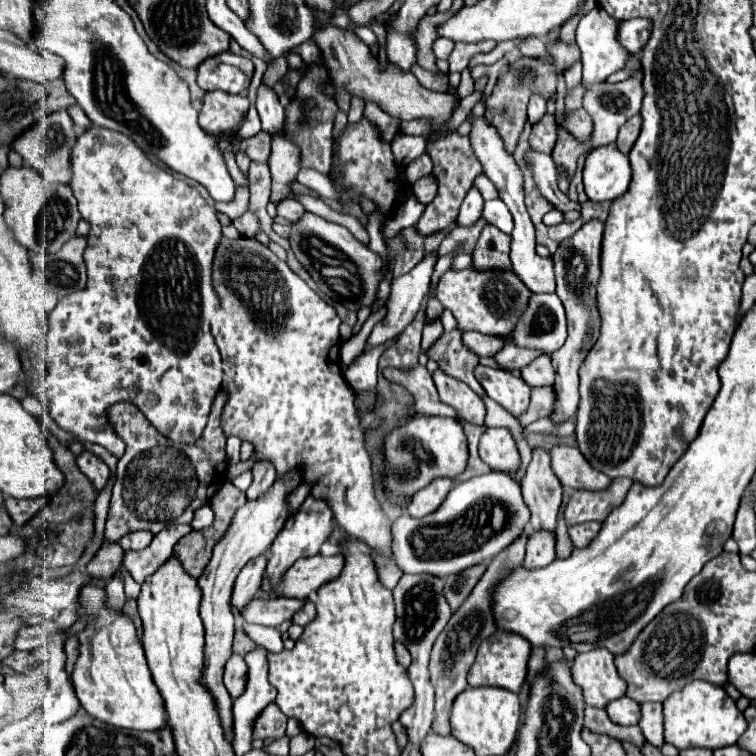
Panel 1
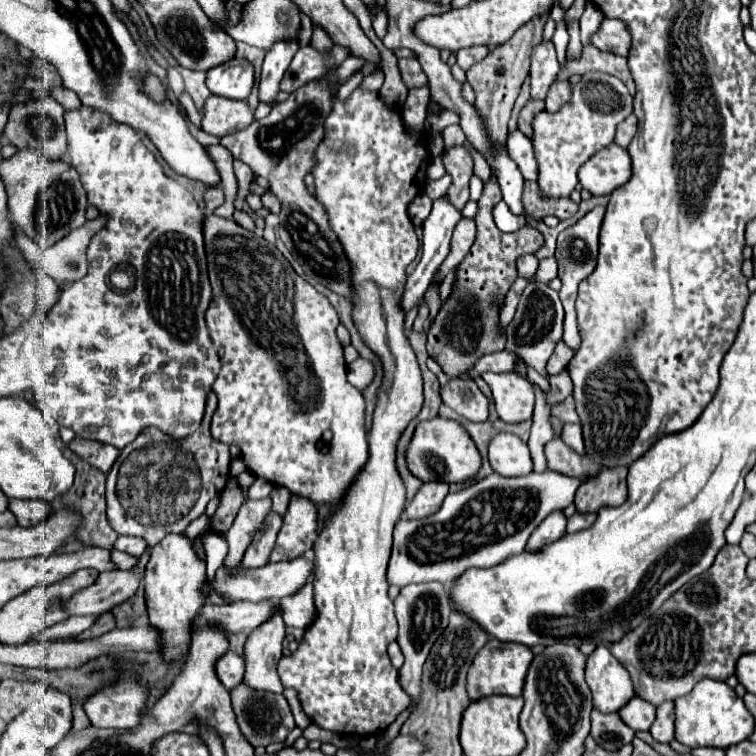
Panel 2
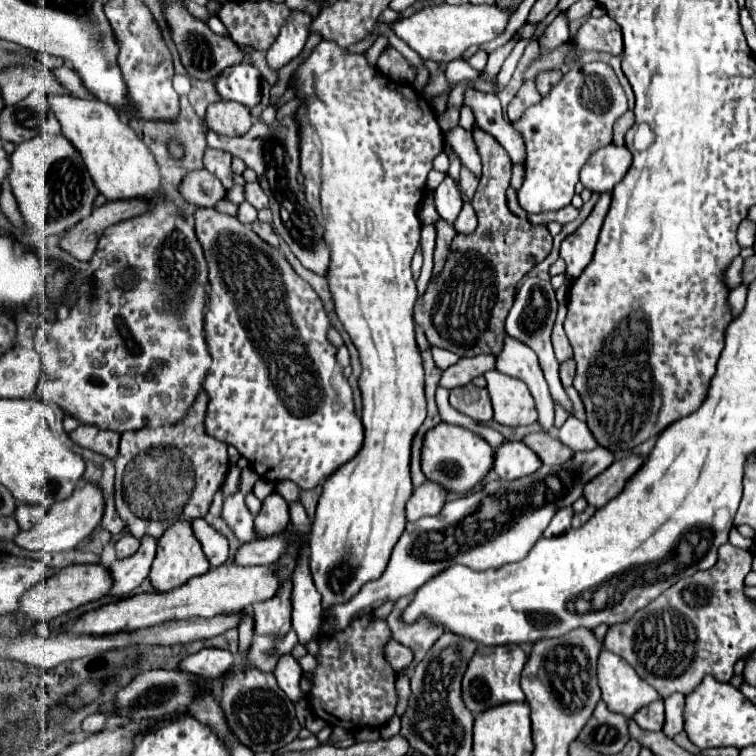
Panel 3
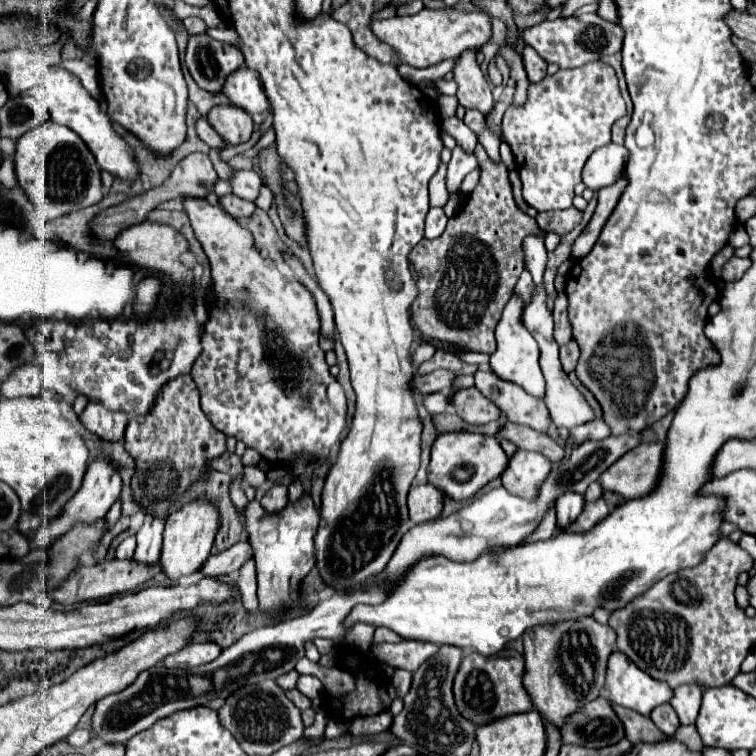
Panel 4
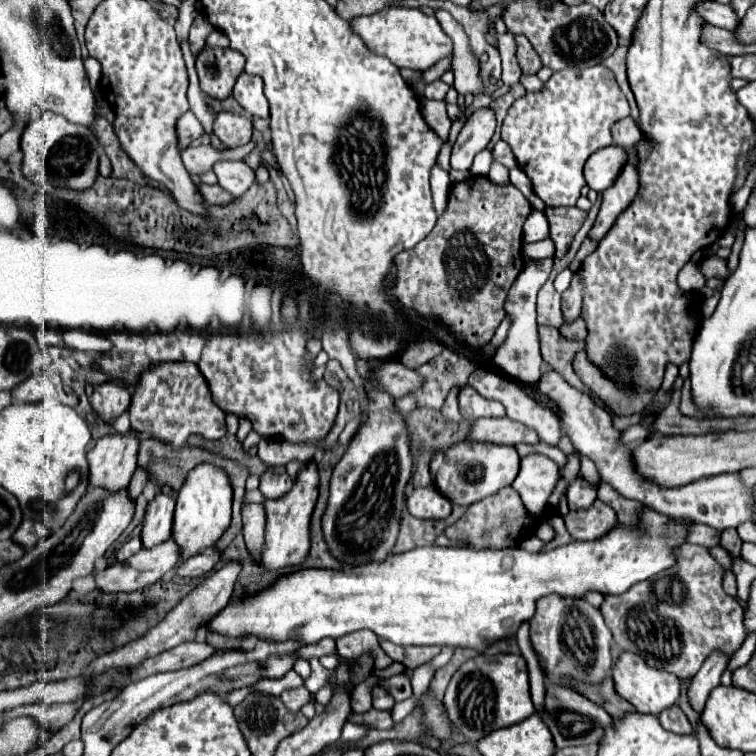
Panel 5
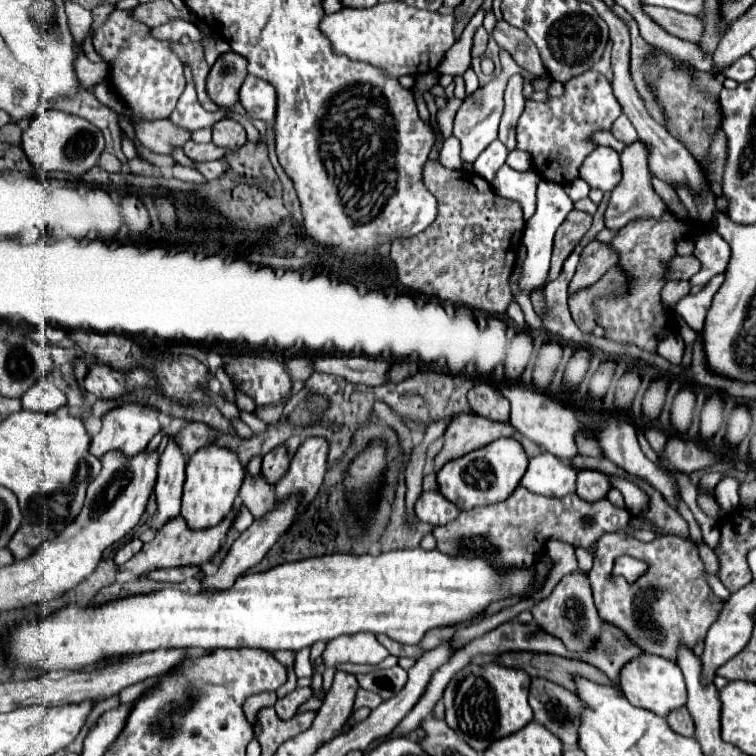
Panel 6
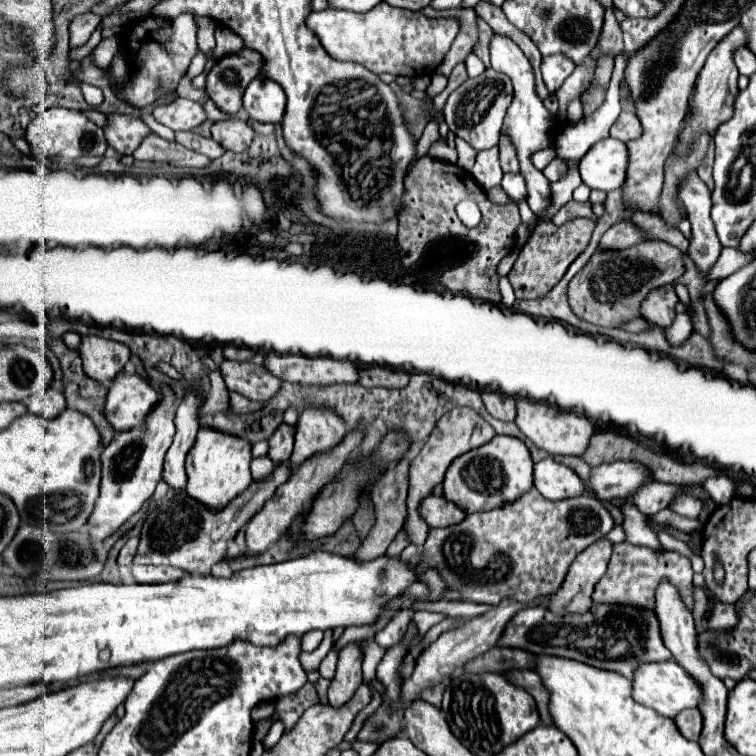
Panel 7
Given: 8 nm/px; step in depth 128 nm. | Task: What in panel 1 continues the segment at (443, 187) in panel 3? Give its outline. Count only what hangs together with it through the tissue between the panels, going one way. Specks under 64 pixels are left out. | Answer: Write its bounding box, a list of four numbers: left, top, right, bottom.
[368,252,438,346]

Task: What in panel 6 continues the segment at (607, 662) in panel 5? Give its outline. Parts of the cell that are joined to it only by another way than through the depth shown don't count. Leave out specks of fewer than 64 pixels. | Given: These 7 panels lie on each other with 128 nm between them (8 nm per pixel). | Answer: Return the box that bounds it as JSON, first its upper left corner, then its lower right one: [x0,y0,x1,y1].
[532,570,600,652]

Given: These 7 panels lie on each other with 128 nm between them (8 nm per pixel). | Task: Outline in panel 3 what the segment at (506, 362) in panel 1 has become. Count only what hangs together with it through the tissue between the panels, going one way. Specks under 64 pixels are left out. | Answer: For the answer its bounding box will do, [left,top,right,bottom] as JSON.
[438,356,496,388]

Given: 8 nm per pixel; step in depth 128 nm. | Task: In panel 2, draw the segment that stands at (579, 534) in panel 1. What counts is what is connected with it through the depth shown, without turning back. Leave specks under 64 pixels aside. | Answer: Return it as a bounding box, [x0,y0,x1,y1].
[566,512,596,534]

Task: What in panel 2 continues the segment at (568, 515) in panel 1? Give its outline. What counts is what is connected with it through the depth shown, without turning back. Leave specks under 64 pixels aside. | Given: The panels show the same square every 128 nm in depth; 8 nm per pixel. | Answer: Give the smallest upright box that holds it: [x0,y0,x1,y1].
[576,466,626,512]

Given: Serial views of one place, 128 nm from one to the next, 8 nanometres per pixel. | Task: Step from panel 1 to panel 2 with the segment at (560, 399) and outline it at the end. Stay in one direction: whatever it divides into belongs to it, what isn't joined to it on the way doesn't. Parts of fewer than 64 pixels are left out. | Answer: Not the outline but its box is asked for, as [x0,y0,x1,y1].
[556,206,604,348]

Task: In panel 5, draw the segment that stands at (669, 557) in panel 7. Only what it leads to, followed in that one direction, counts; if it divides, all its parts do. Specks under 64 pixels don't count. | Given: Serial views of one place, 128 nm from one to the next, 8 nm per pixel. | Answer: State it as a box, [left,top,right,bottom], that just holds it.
[600,544,744,676]

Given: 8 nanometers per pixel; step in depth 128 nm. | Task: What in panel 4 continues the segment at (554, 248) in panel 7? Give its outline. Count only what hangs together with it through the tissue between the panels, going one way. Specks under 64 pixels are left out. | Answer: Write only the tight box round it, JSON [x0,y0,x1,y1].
[536,206,582,238]

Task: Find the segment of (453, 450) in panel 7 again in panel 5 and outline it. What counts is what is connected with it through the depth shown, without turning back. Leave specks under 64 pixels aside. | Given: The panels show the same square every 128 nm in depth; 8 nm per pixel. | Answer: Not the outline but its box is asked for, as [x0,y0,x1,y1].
[468,416,538,444]

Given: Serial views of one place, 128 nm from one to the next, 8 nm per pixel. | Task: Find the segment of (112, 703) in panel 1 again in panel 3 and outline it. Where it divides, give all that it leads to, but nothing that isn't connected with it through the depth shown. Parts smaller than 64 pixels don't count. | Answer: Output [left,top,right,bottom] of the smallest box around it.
[82,714,106,734]

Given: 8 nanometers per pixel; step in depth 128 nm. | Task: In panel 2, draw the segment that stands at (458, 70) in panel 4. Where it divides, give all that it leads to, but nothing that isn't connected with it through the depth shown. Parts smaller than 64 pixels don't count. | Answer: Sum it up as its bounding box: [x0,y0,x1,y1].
[506,130,538,180]

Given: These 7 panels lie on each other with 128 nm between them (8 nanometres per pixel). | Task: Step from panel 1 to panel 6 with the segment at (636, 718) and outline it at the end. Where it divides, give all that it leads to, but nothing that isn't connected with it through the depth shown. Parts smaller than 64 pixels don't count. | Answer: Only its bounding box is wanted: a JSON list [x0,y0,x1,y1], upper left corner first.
[668,708,694,736]

